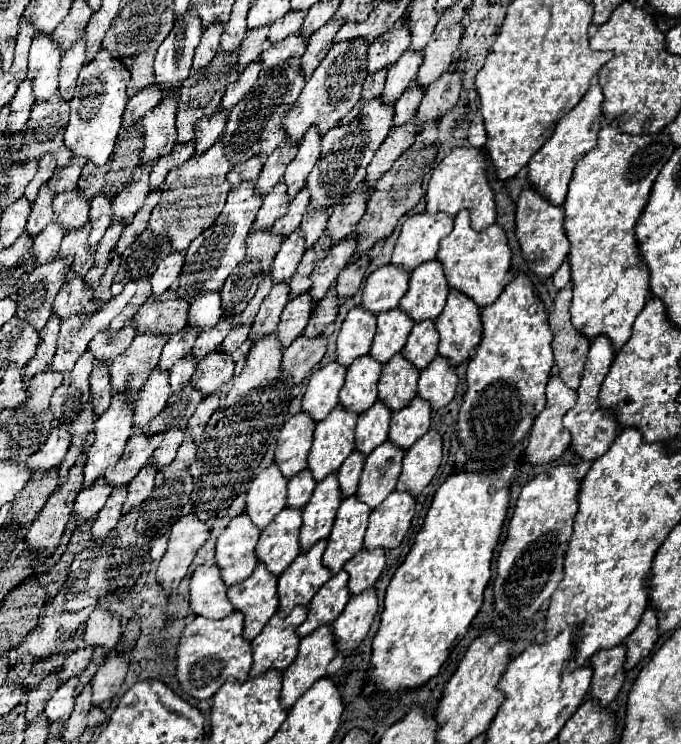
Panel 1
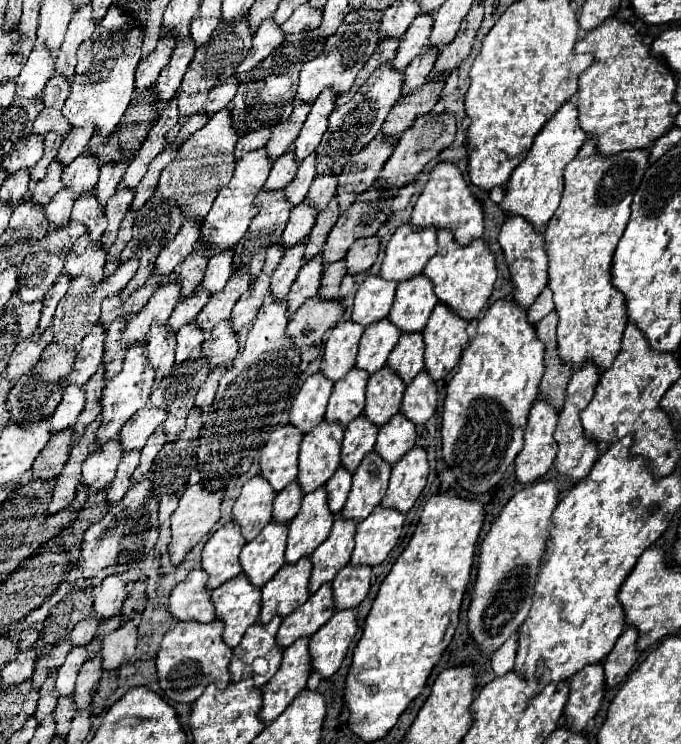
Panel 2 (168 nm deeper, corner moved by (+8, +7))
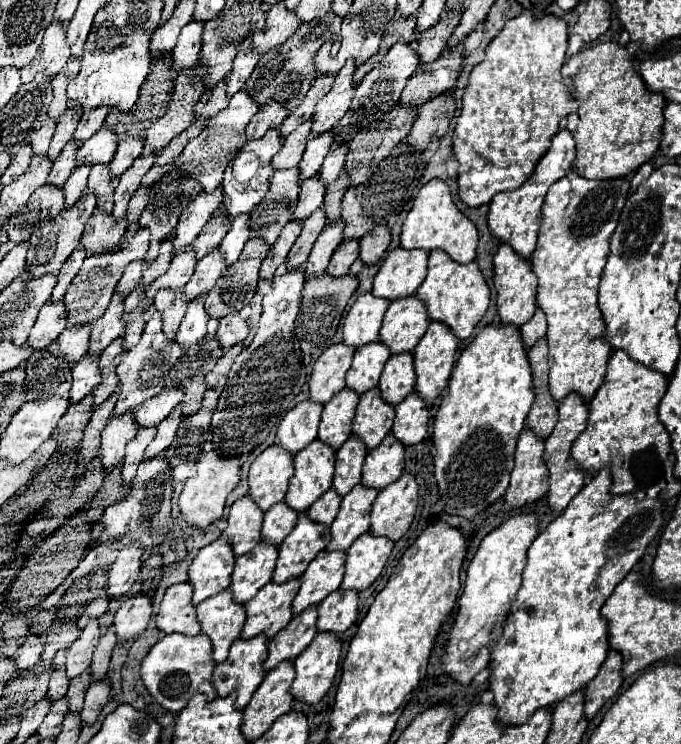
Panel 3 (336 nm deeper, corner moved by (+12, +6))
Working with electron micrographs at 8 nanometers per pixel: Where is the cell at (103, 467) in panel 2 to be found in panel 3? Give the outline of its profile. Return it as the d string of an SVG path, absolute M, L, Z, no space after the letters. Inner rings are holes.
M134 410L126 412L118 418L112 418L108 426L102 432L102 448L100 448L100 460L106 468L116 466L124 460L126 444L138 434L138 424L134 420Z

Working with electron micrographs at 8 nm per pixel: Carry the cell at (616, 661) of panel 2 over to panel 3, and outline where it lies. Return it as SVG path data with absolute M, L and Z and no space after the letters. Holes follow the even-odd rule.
M610 652L608 658L604 660L600 672L596 674L596 678L586 686L584 690L584 718L592 720L596 716L596 712L604 706L604 702L608 702L610 698L614 698L622 686L622 658L616 652Z

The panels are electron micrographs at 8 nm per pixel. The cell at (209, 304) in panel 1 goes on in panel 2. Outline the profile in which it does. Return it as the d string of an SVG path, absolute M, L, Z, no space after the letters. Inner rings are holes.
M220 253L220 257L210 257L200 287L208 289L212 295L216 295L218 291L222 291L224 285L226 285L226 281L232 275L230 257L232 257L232 253Z

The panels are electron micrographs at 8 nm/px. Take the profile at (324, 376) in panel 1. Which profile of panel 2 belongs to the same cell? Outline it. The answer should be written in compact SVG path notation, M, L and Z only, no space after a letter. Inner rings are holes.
M320 371L312 373L292 401L290 423L296 425L302 433L312 431L324 419L332 387L334 383Z

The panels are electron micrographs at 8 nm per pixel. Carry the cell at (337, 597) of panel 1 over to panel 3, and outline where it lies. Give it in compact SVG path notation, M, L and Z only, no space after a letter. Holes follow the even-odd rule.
M316 606L304 610L300 616L294 616L290 624L280 630L268 644L268 658L264 670L276 668L284 660L298 658L316 636Z

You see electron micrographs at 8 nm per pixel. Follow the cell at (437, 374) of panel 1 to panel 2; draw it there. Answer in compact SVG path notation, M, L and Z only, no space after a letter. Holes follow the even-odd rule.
M420 371L406 387L402 397L402 413L414 423L426 423L438 405L438 389L428 371Z

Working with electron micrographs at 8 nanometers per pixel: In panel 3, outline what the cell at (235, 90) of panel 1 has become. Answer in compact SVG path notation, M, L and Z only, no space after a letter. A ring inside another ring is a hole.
M278 2L270 8L268 18L266 18L266 26L262 30L254 32L252 46L256 46L256 50L260 50L260 52L266 52L272 46L286 42L286 38L290 38L300 24L302 22L296 16L296 12L288 10L282 2Z

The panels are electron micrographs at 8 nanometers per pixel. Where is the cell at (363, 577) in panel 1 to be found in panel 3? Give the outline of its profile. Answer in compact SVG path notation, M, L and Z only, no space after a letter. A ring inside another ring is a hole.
M336 590L324 602L318 604L318 632L332 632L336 636L344 634L356 620L358 594L354 590Z

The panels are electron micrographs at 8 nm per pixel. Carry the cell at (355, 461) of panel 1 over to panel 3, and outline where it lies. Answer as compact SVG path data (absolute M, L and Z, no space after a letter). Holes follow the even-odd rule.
M330 490L328 494L324 494L324 498L318 498L312 506L312 510L306 512L306 516L318 524L326 524L330 526L332 520L336 518L338 514L338 508L340 508L340 496L336 494L336 490Z

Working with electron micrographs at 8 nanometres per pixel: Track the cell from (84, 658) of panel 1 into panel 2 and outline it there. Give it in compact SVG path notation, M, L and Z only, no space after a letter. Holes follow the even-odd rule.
M90 615L90 617L82 619L80 623L76 623L72 633L70 633L72 647L88 645L94 639L94 635L96 635L96 627L98 627L98 617L96 615Z

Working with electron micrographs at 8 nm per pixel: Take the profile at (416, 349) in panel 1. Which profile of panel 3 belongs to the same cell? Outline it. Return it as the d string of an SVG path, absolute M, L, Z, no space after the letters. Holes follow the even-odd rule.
M396 354L386 362L378 388L384 402L396 406L414 392L414 382L416 376L412 354Z

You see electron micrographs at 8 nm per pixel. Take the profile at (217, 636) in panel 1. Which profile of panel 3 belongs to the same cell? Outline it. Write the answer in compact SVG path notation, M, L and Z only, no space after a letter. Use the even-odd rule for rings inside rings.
M166 634L158 640L148 656L142 660L140 676L150 696L168 712L180 712L192 694L204 694L208 700L216 698L216 690L210 682L212 670L216 662L212 662L212 644L204 634L198 636L182 636L182 634Z

